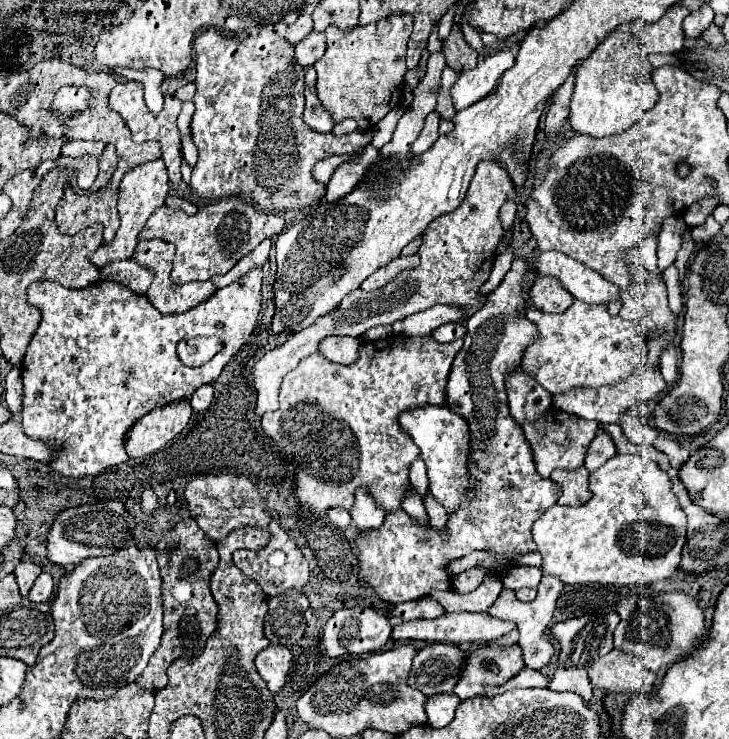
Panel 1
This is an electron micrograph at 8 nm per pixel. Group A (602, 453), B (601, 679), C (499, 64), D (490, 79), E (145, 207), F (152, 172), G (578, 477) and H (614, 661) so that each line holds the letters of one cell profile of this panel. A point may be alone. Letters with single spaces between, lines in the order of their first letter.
A
B H
C D
E F
G

